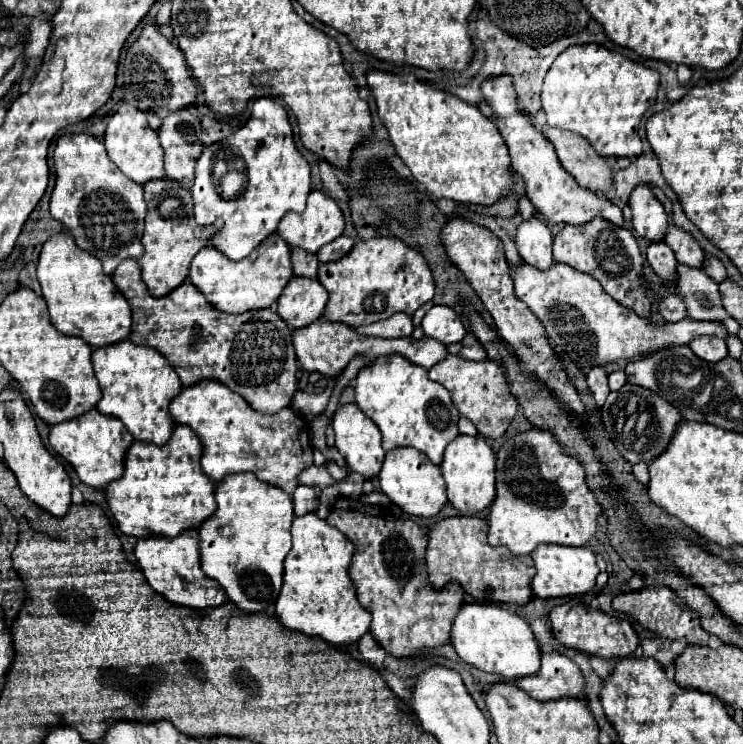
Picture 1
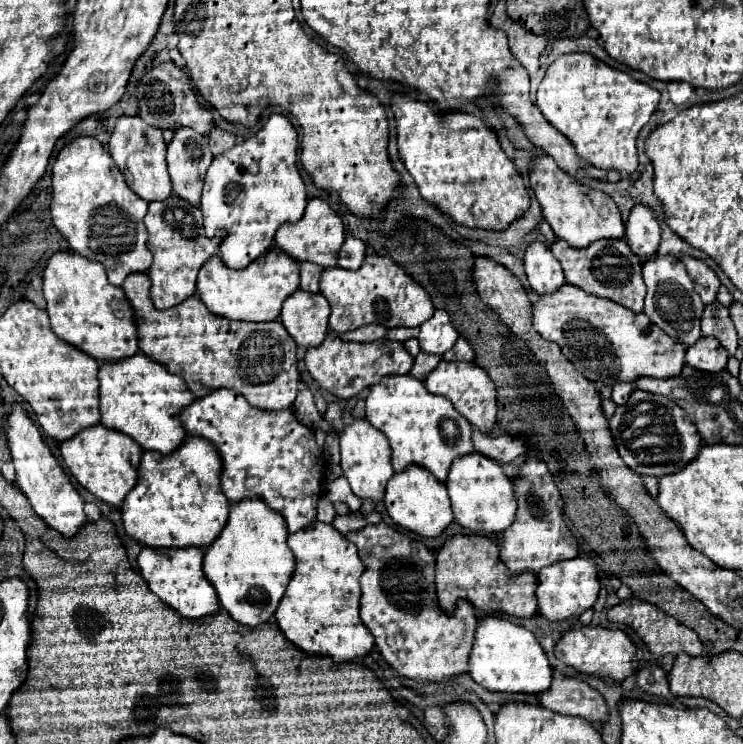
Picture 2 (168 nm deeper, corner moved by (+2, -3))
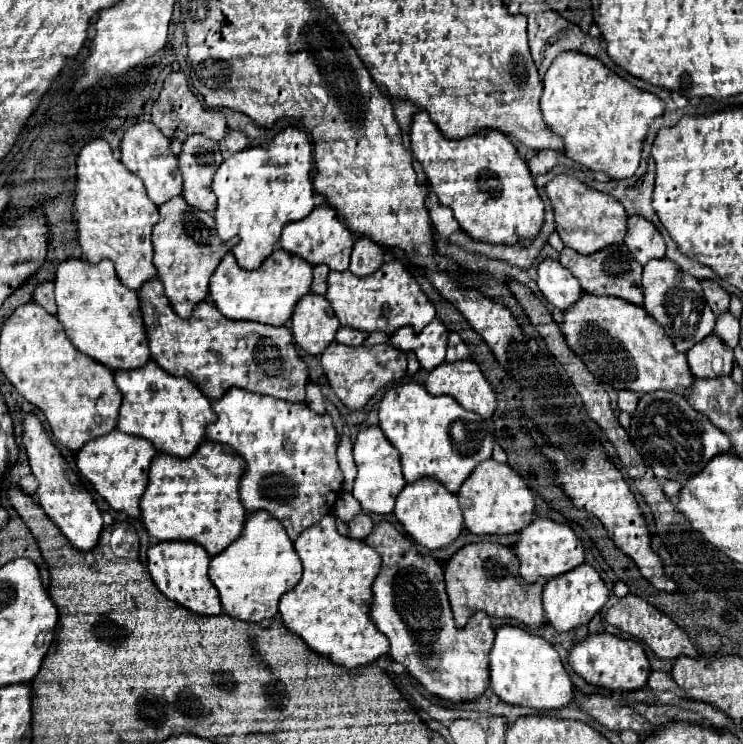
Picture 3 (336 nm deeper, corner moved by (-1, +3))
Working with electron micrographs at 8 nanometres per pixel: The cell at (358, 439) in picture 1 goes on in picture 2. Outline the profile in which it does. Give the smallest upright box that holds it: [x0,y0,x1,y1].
[341,420,395,502]

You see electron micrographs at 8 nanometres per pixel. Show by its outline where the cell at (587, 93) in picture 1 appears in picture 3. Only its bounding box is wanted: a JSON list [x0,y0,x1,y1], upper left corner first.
[540,52,666,180]

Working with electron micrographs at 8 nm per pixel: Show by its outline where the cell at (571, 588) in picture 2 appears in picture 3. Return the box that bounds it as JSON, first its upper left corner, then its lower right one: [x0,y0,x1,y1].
[542,564,608,632]

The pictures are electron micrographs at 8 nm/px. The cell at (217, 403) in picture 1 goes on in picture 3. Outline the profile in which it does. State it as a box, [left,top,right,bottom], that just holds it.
[206,388,344,540]

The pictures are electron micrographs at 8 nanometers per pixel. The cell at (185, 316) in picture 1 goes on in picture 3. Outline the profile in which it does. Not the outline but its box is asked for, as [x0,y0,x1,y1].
[138,278,308,402]

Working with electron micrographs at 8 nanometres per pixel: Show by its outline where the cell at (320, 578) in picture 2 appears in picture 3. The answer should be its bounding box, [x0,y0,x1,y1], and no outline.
[280,514,390,668]

